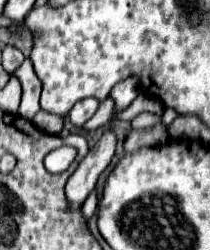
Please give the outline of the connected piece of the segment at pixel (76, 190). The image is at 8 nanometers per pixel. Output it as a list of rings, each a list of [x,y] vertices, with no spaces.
[[[106,132],[100,138],[100,142],[88,152],[88,156],[78,164],[78,168],[66,182],[68,212],[76,212],[82,208],[86,198],[92,194],[98,176],[112,162],[114,148],[116,148],[116,136],[112,132]]]

